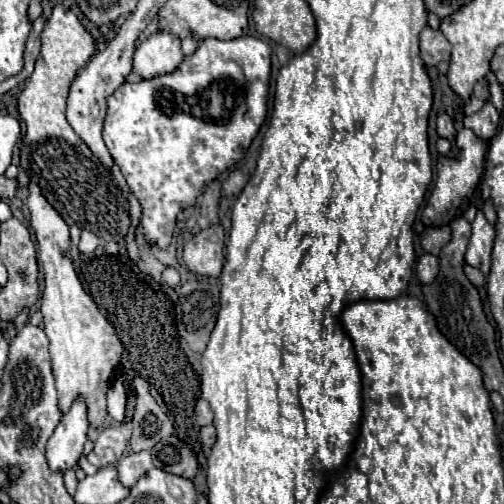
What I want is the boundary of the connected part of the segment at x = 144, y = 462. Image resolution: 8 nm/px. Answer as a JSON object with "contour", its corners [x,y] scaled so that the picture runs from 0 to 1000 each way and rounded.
{"contour":[[[292,893],[276,901],[256,901],[236,913],[236,948],[252,968],[260,968],[296,929],[304,929],[304,913]]]}

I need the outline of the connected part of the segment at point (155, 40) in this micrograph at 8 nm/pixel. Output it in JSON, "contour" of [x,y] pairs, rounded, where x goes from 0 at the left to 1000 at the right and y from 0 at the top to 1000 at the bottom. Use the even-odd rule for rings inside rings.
{"contour":[[[308,63],[272,91],[264,111],[264,143],[296,159],[347,143],[359,123],[359,79],[331,63]]]}

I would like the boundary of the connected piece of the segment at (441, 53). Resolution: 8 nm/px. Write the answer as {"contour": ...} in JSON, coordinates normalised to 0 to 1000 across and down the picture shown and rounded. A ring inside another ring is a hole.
{"contour":[[[839,56],[831,67],[831,95],[835,95],[835,115],[847,131],[867,131],[871,123],[891,123],[895,87],[875,67],[875,60]]]}

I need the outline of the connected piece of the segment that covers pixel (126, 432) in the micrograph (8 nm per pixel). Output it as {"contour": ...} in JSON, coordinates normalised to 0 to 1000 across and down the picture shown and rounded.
{"contour":[[[240,841],[228,849],[204,849],[196,857],[188,889],[173,901],[173,913],[192,929],[228,921],[244,905],[252,877],[256,877],[256,865],[260,865],[260,841]]]}

